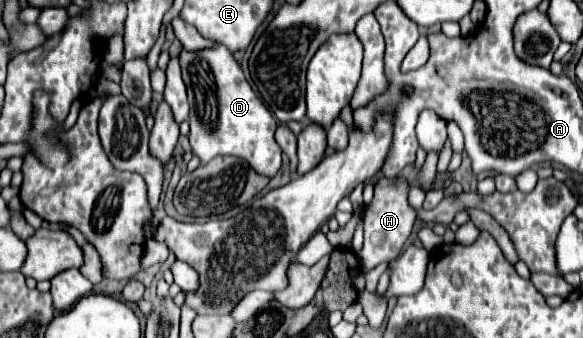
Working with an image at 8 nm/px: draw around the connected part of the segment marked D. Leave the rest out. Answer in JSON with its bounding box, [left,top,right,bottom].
[181,45,281,177]

